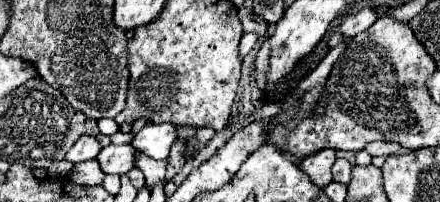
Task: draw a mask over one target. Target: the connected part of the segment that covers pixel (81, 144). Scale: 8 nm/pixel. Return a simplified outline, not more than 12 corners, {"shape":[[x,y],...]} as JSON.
{"shape":[[80,136],[64,160],[84,162],[100,152],[94,136]]}

